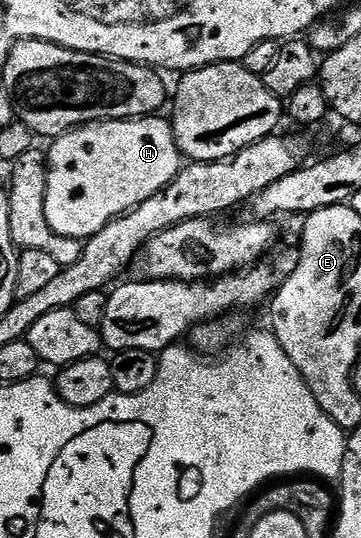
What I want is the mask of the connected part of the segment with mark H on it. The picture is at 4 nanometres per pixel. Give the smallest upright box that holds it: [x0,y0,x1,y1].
[46,116,182,240]

